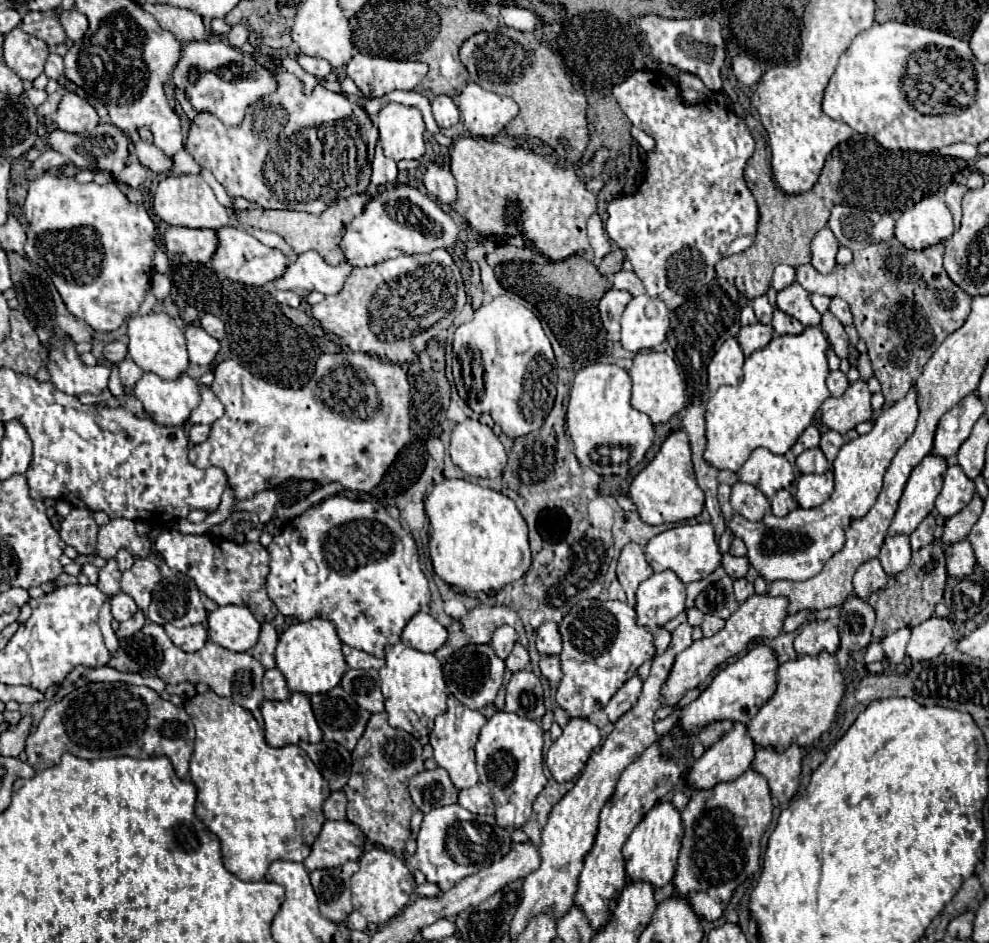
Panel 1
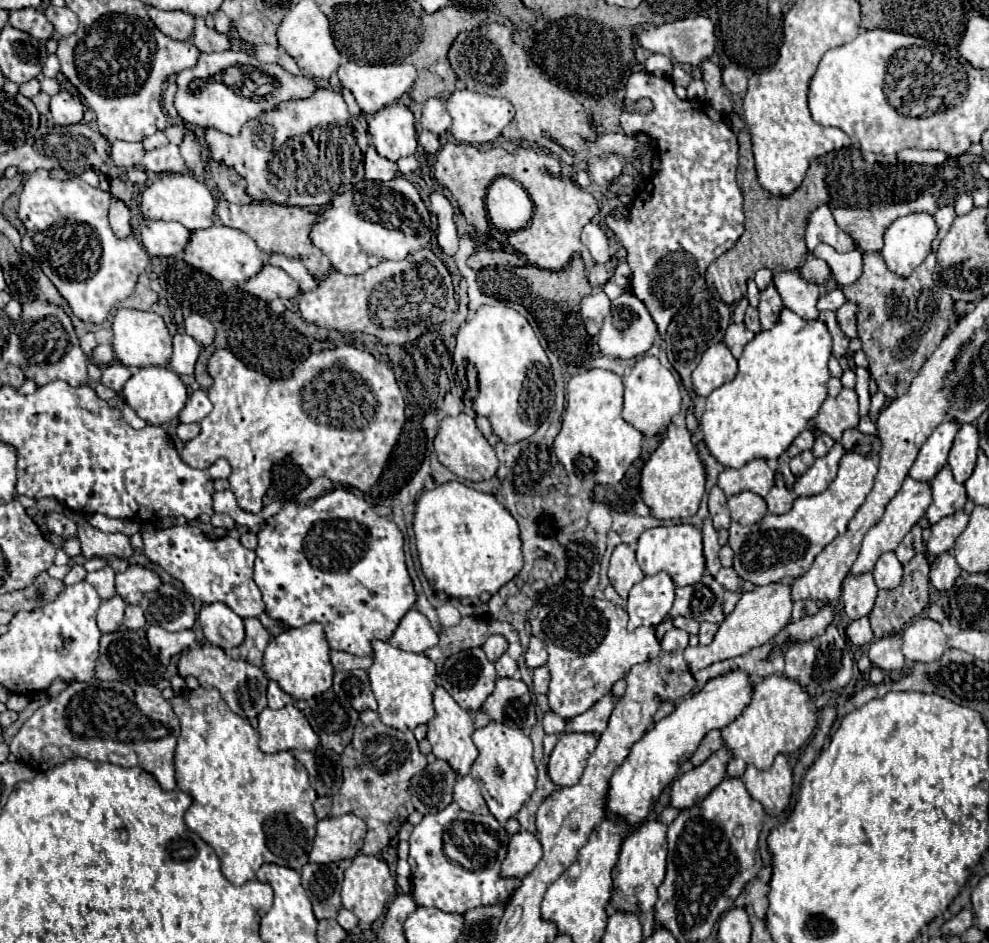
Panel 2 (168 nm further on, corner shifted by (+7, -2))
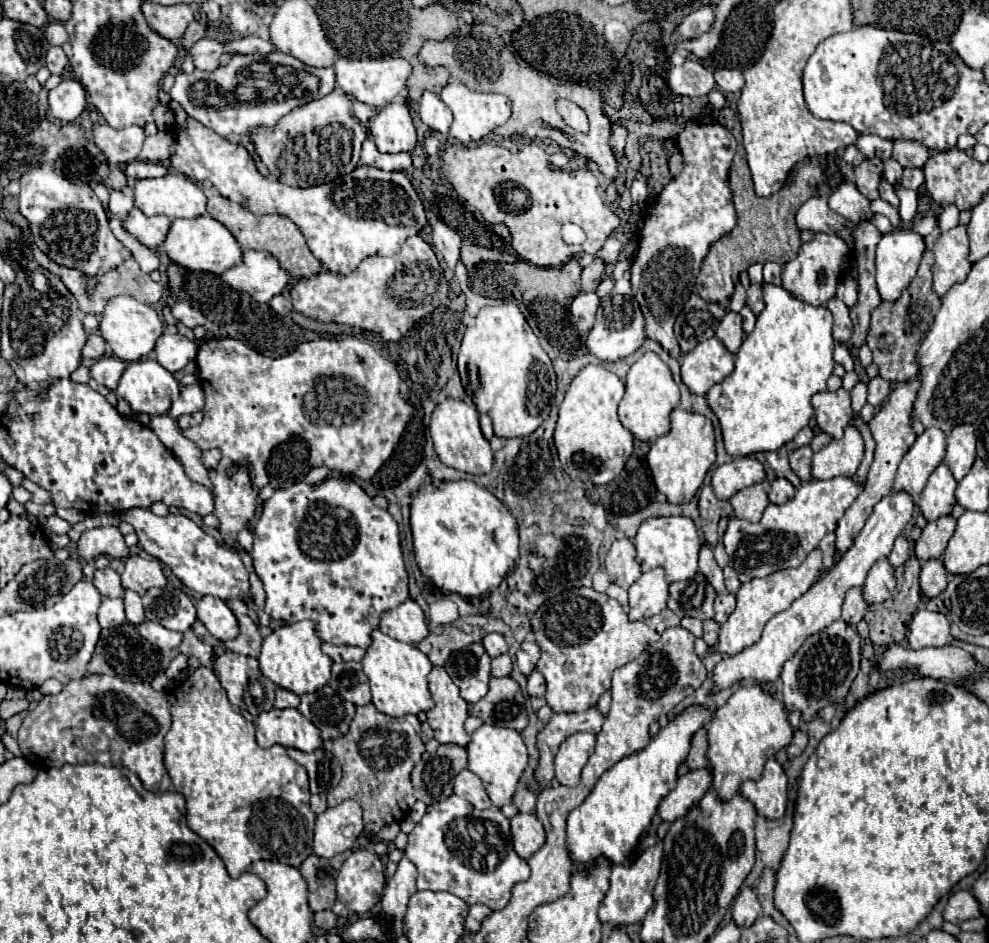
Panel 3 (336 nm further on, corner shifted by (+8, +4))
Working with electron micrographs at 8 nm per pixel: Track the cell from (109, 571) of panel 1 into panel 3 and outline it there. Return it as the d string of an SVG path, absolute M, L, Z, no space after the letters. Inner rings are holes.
M107 567L107 569L97 569L95 577L93 577L93 585L99 589L99 593L103 597L123 597L125 589L121 587L119 575Z

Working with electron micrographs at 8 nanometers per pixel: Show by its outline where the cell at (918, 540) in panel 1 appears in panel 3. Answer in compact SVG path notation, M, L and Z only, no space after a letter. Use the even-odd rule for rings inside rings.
M899 535L899 537L895 539L895 547L893 547L891 555L889 555L891 565L893 565L893 567L903 565L903 563L909 559L909 555L911 555L911 547L913 547L913 541L907 539L905 535Z

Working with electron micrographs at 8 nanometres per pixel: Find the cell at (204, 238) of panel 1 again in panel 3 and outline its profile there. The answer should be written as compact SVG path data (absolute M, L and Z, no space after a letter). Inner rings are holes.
M133 207L129 211L129 217L125 219L125 229L149 249L157 249L165 241L169 227L171 227L171 219L167 219L165 215L147 217L137 207Z

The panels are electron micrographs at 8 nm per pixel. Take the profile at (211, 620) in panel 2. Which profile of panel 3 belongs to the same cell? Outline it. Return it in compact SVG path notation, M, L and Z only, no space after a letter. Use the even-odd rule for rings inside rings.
M205 595L197 603L197 619L209 629L219 641L229 641L239 635L239 623L229 605L223 599Z

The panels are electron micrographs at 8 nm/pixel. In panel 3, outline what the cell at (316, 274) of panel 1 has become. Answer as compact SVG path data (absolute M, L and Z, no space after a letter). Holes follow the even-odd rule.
M245 251L243 255L243 263L237 265L237 267L231 267L229 271L223 273L223 281L227 285L231 285L233 289L237 291L243 291L243 293L249 293L255 301L259 303L265 303L269 301L271 297L279 295L287 285L289 285L289 273L279 265L279 261L267 253L267 251Z

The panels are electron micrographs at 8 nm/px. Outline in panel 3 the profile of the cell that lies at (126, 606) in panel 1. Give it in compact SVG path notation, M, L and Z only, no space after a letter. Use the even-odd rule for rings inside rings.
M103 597L101 607L99 607L99 625L101 627L117 627L125 621L125 611L123 611L123 599L121 597Z

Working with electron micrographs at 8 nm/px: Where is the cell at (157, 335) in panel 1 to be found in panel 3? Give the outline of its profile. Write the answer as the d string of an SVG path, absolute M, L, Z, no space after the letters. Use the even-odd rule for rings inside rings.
M115 297L105 307L99 331L101 337L107 341L107 345L113 349L113 353L125 363L131 363L147 357L155 349L157 339L163 335L163 323L153 307L139 303L133 297Z

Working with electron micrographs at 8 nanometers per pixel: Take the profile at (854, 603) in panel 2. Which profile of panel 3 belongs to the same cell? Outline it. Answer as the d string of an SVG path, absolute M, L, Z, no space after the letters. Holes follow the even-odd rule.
M851 587L845 595L845 603L843 603L843 621L849 625L857 625L865 613L867 613L869 605L863 599L863 587Z

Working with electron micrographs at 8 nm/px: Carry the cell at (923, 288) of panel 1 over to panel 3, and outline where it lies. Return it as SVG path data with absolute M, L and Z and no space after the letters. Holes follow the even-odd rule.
M925 251L919 271L911 285L901 293L895 301L881 301L877 309L871 313L871 325L867 333L867 345L873 353L873 363L879 367L879 375L889 383L909 381L919 373L919 343L925 339L931 323L941 307L941 297L933 291L931 283L931 267L933 267L933 253L927 255Z

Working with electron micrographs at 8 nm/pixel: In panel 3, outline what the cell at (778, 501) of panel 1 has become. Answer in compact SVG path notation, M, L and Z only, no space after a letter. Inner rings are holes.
M775 479L771 483L771 489L769 489L767 495L769 495L771 503L783 505L783 503L787 503L795 495L795 487L787 479Z

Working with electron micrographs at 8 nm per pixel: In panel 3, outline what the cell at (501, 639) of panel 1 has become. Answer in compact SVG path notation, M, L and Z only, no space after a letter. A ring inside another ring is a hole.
M489 633L489 635L485 635L483 637L483 647L485 647L485 651L489 653L489 657L497 657L497 655L501 655L501 653L507 653L507 643L505 643L505 637L503 635L499 635L499 633Z

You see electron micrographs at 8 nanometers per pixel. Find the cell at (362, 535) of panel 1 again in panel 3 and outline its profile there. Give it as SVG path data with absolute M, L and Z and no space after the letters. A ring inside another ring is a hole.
M333 477L319 485L295 483L277 489L273 497L263 503L263 513L253 529L253 537L251 557L267 595L265 611L273 619L287 623L303 619L315 621L321 641L367 649L371 645L371 631L379 629L381 615L399 607L409 597L409 577L399 545L397 521L385 509L375 507L371 497L351 479Z

